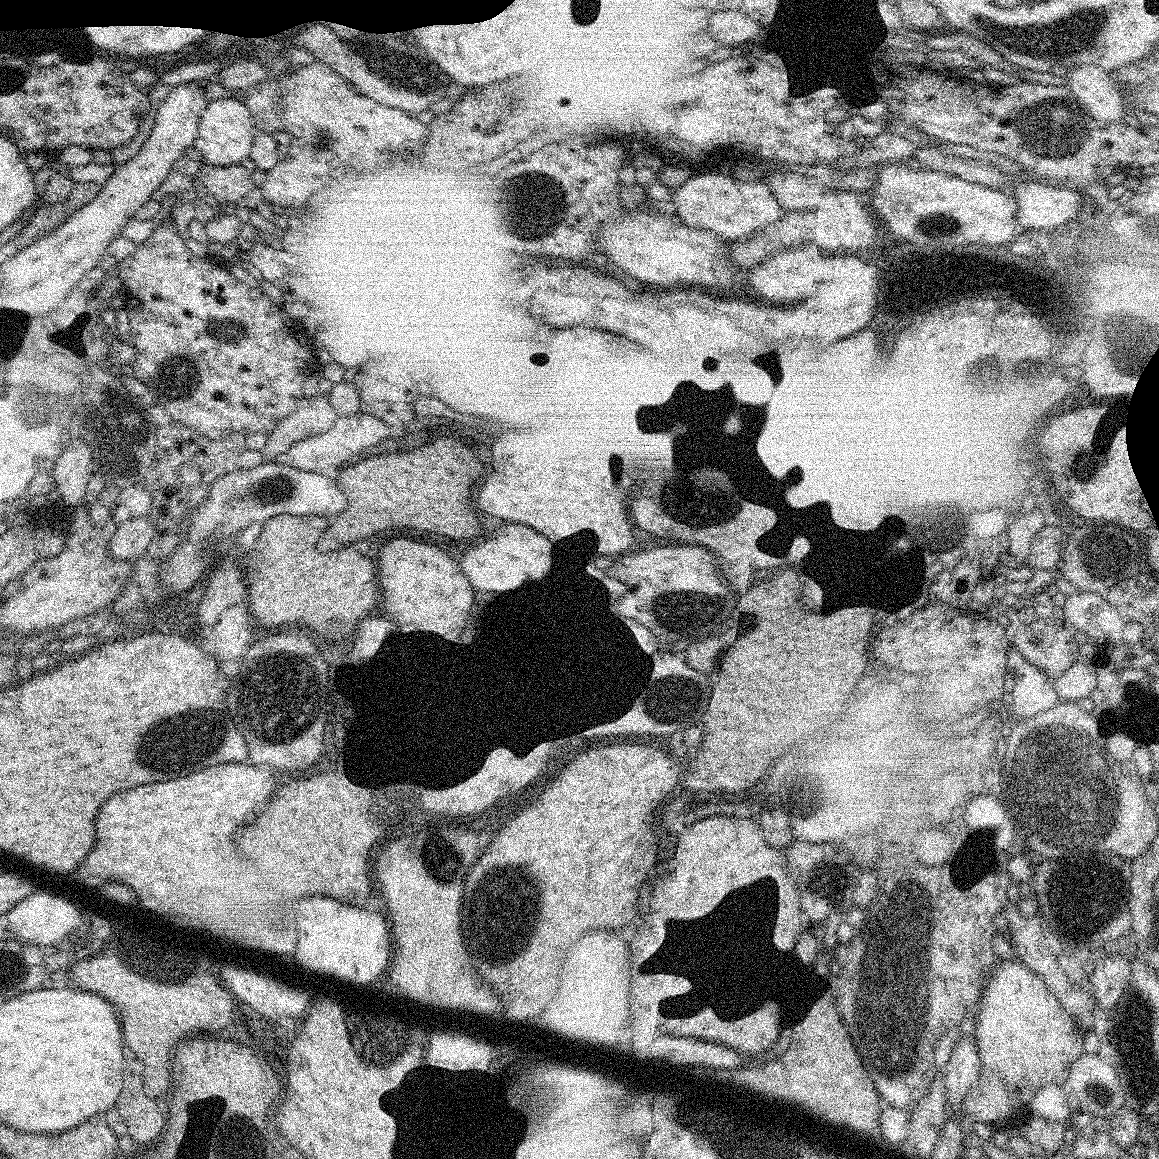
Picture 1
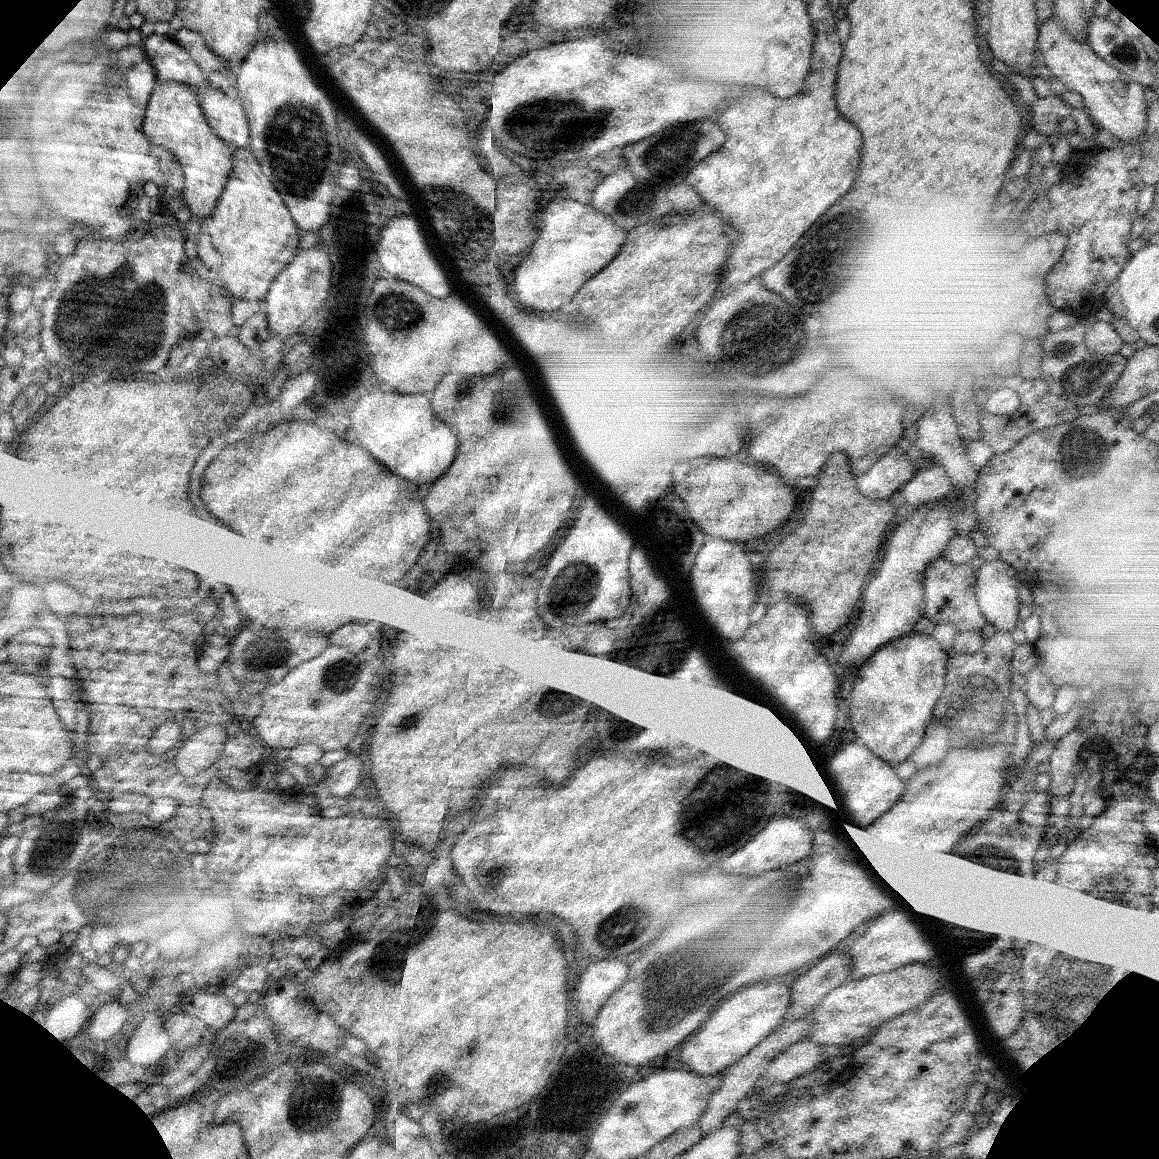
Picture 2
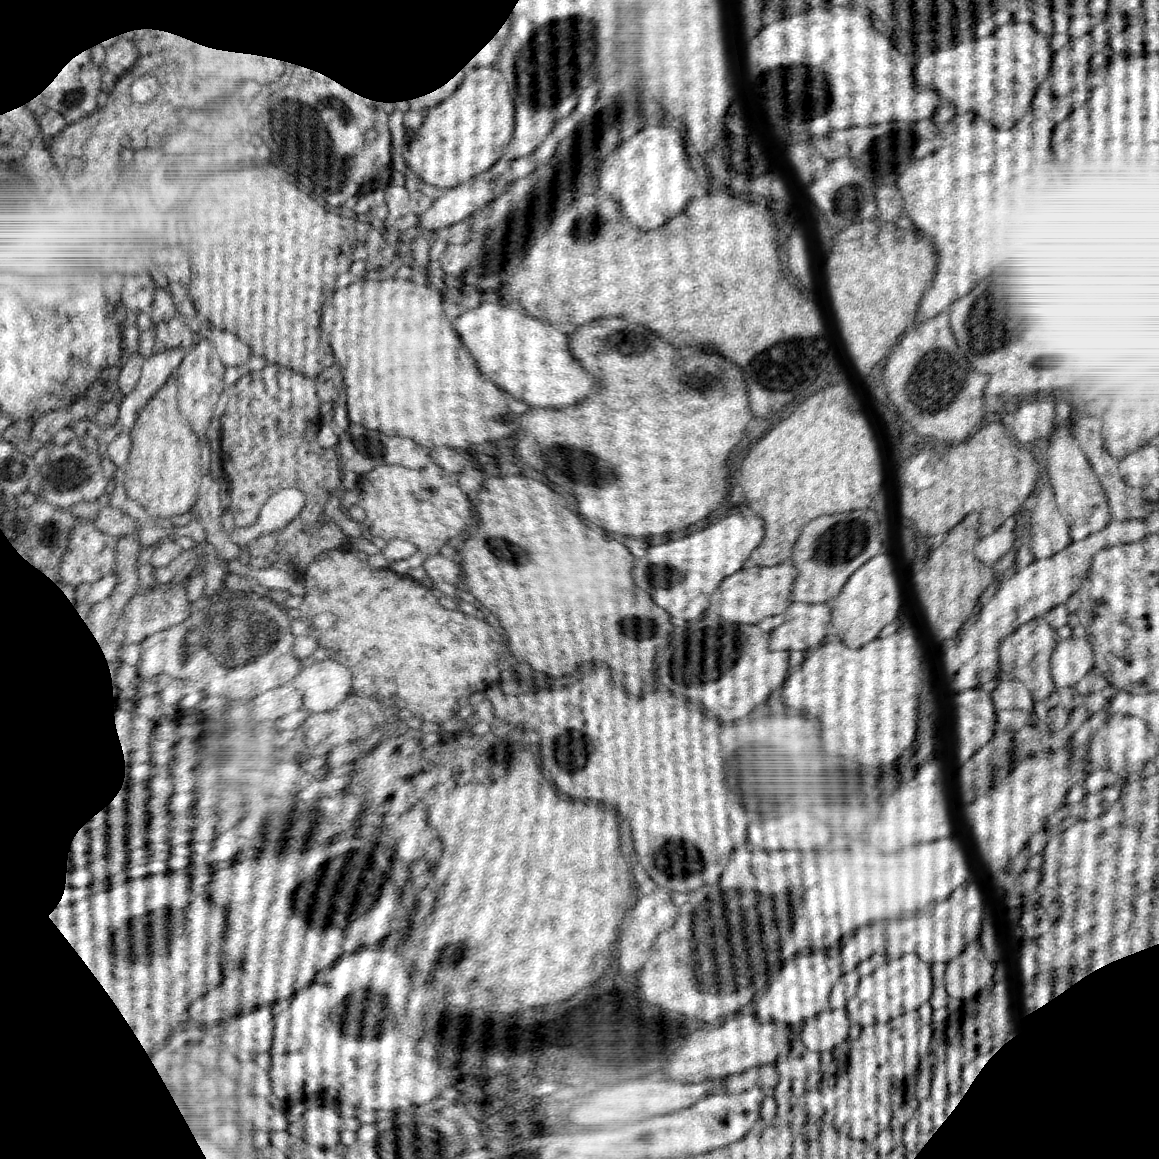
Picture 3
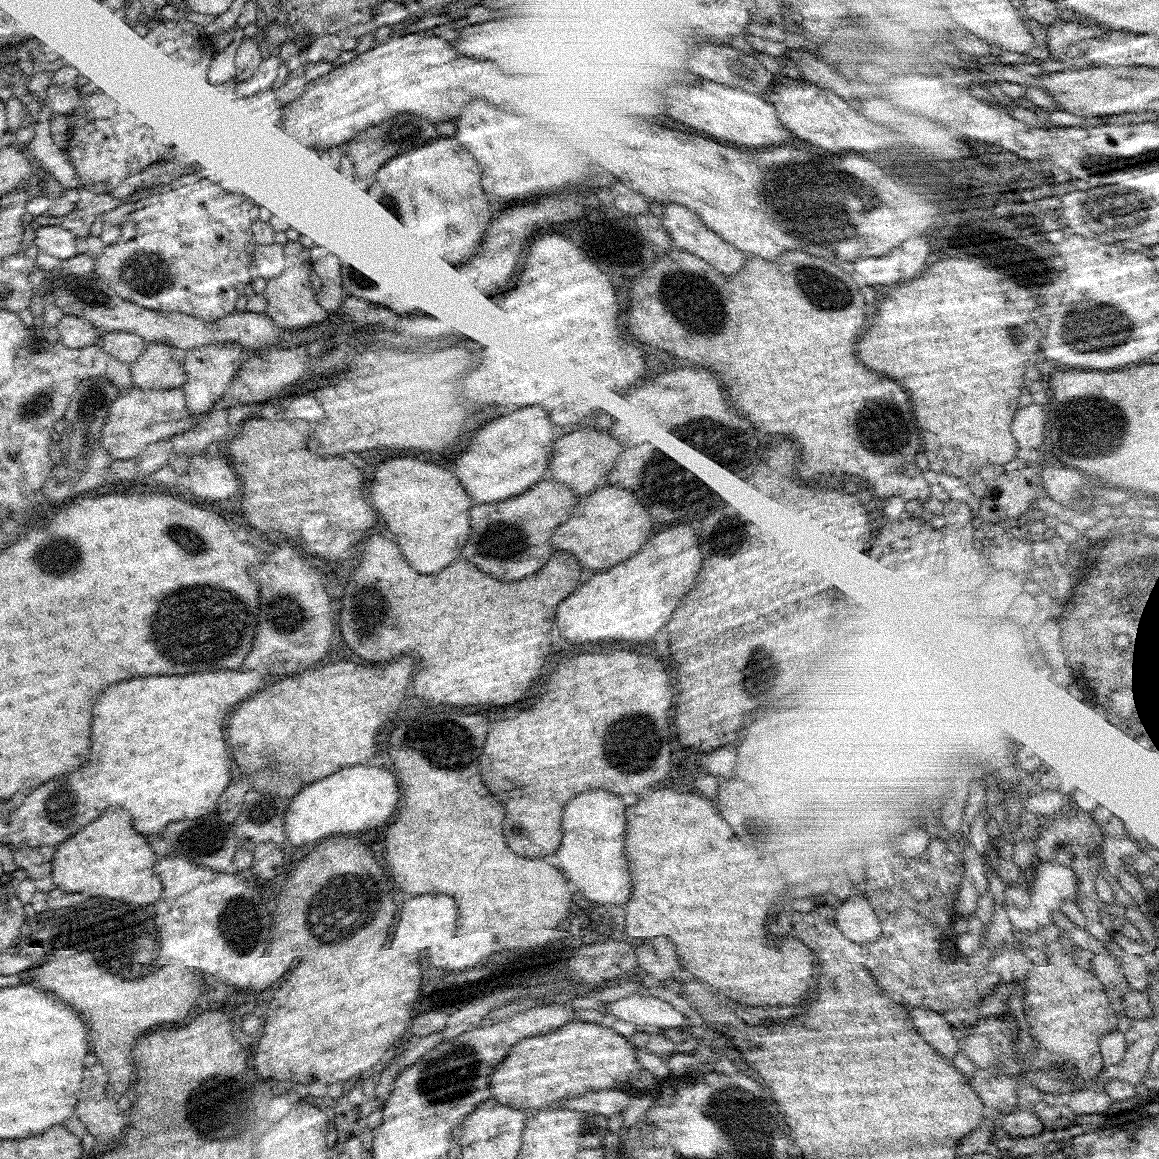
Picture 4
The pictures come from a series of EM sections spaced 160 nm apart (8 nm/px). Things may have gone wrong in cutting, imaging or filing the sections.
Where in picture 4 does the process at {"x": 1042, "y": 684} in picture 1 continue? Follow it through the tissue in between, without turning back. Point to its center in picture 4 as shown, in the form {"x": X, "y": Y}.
{"x": 996, "y": 594}

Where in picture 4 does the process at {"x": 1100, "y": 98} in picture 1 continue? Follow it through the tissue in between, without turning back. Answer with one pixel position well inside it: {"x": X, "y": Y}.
{"x": 983, "y": 8}

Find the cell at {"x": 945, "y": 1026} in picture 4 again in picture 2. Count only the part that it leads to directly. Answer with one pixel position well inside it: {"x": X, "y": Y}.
{"x": 63, "y": 600}

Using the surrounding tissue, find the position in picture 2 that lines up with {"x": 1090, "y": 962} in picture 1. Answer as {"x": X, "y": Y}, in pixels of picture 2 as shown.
{"x": 19, "y": 822}

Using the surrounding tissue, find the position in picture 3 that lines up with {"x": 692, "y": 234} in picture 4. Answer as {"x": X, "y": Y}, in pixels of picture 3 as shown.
{"x": 790, "y": 840}

